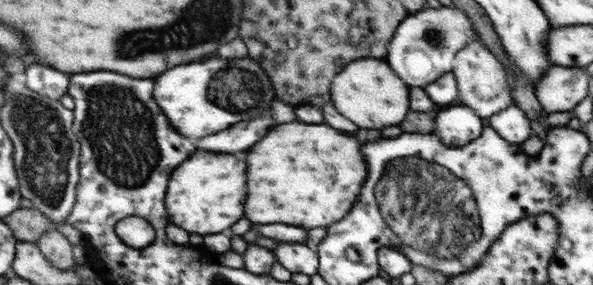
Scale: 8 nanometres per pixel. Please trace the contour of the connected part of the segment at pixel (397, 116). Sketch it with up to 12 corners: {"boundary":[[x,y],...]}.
{"boundary":[[386,62],[346,64],[333,108],[358,128],[404,120],[408,88]]}

